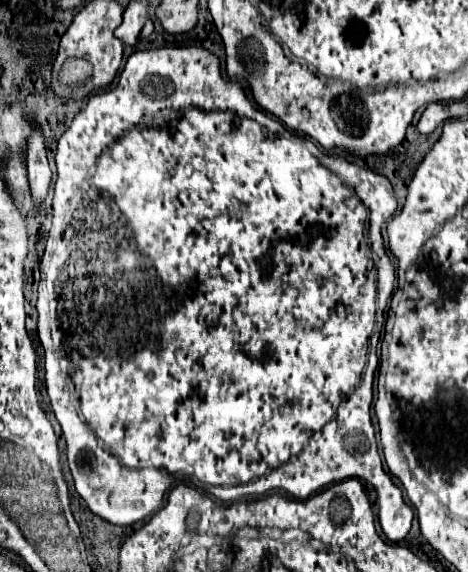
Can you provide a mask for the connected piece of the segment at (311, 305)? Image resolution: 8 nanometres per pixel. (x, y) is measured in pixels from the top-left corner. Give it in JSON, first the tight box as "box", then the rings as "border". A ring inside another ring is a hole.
{"box":[39,46,413,541],"border":[[[169,46],[133,53],[127,59],[119,83],[107,93],[93,95],[87,101],[87,107],[73,119],[71,127],[59,139],[55,161],[59,173],[57,179],[75,179],[79,173],[87,173],[93,161],[97,161],[85,185],[83,225],[101,225],[103,219],[111,217],[111,207],[105,203],[117,203],[121,217],[125,217],[125,229],[129,229],[125,253],[109,257],[97,273],[93,273],[93,269],[77,269],[77,273],[65,273],[65,277],[61,277],[57,265],[41,265],[39,297],[49,301],[49,309],[45,309],[45,325],[57,329],[57,333],[41,333],[39,337],[45,351],[45,385],[52,411],[67,441],[67,457],[75,489],[85,499],[87,507],[113,525],[133,525],[161,507],[163,495],[177,473],[189,473],[201,483],[221,487],[211,489],[211,495],[221,501],[235,501],[245,495],[259,497],[269,491],[285,491],[293,497],[305,499],[329,483],[357,477],[371,483],[377,491],[383,533],[389,541],[403,541],[413,523],[413,507],[405,503],[401,489],[393,485],[384,470],[371,423],[371,383],[379,366],[377,346],[386,320],[386,307],[395,291],[395,269],[385,255],[381,236],[381,227],[397,211],[391,183],[383,175],[375,175],[371,169],[323,153],[309,139],[291,133],[277,119],[259,111],[245,97],[237,81],[221,75],[219,59],[199,46]],[[323,159],[337,159],[337,175]],[[87,203],[95,203],[95,219],[99,221],[89,219],[89,211],[85,211]],[[381,265],[385,265],[385,285],[381,284]]]}

